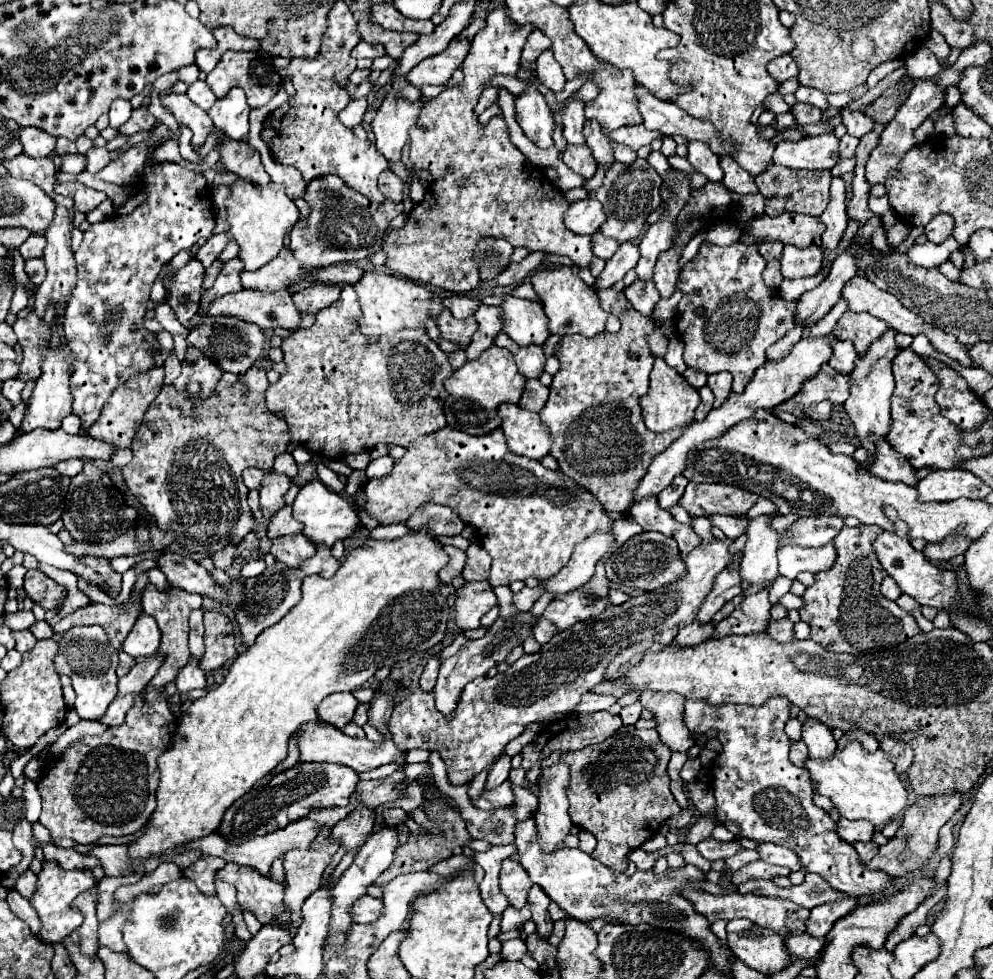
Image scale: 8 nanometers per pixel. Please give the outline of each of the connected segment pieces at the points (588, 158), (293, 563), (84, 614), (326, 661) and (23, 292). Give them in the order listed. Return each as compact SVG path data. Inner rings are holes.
M567 146L567 150L563 152L563 162L577 172L583 180L593 178L597 164L595 158L591 156L591 150L587 146Z
M295 534L295 536L281 536L273 540L273 546L269 550L279 562L291 566L291 568L299 568L307 558L311 558L317 550L315 544L305 540L303 534Z
M89 604L85 608L75 610L67 618L63 618L61 622L67 622L71 626L75 626L75 624L77 626L81 626L81 624L99 624L107 632L107 638L111 640L111 646L119 650L139 614L141 614L141 606L131 608L131 606ZM71 620L75 620L75 624Z
M421 530L385 542L367 538L345 556L333 578L315 574L305 578L301 602L275 626L267 628L247 652L235 658L221 686L209 690L189 706L179 722L173 748L159 756L161 778L157 808L147 834L129 846L131 858L143 860L137 870L151 872L161 862L175 862L179 868L191 866L199 858L199 852L173 854L171 850L193 838L215 832L225 810L287 756L289 736L305 722L315 722L319 718L317 706L325 696L333 692L355 692L369 682L379 668L391 668L407 660L413 652L429 650L439 644L445 636L451 608L439 592L431 590L437 590L437 572L447 560L441 544L427 530Z
M17 284L15 286L15 294L13 294L13 300L11 300L11 312L13 314L19 314L25 306L27 306L27 300L29 300L29 292L23 284Z

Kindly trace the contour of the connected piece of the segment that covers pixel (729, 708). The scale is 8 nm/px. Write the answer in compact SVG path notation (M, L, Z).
M773 696L763 706L737 706L737 704L713 706L707 700L693 700L693 698L685 700L685 714L683 714L685 726L691 732L717 730L717 738L721 742L721 752L717 754L713 764L711 786L717 800L717 820L721 824L735 822L739 826L741 838L749 838L755 842L773 842L789 850L795 850L807 872L821 874L839 892L847 892L851 896L893 894L897 886L891 884L891 876L877 870L869 870L859 860L855 848L837 836L835 822L829 818L829 814L813 804L809 772L805 768L795 766L789 760L791 742L783 732L783 726L789 720L789 708L791 708L791 702L785 696Z

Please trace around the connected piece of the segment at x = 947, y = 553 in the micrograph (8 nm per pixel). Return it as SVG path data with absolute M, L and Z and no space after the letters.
M951 534L951 536L947 536L947 540L943 540L939 544L927 544L923 548L923 554L931 562L945 562L957 554L963 554L969 548L969 544L971 542L965 536Z

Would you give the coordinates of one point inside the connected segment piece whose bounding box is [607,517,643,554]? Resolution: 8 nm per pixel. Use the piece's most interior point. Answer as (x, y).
(624, 528)

